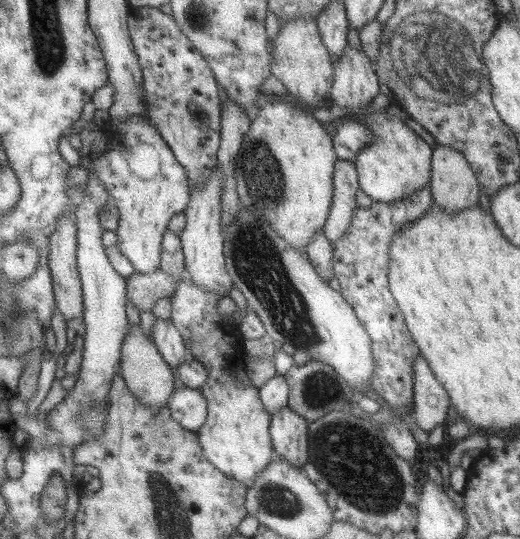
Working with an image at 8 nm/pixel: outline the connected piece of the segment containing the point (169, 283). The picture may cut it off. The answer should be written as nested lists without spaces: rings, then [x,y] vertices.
[[[160,267],[150,274],[134,273],[129,279],[129,298],[138,311],[152,311],[158,300],[169,298],[177,289],[176,278],[166,274]]]

